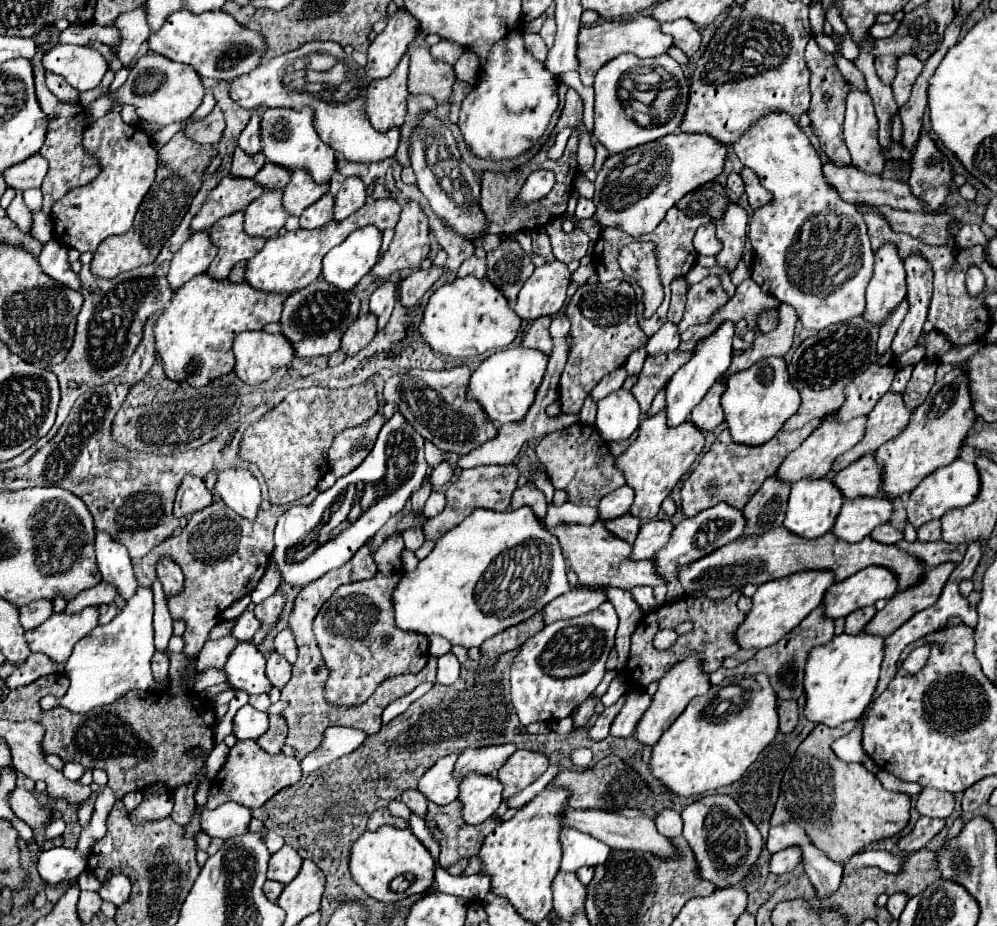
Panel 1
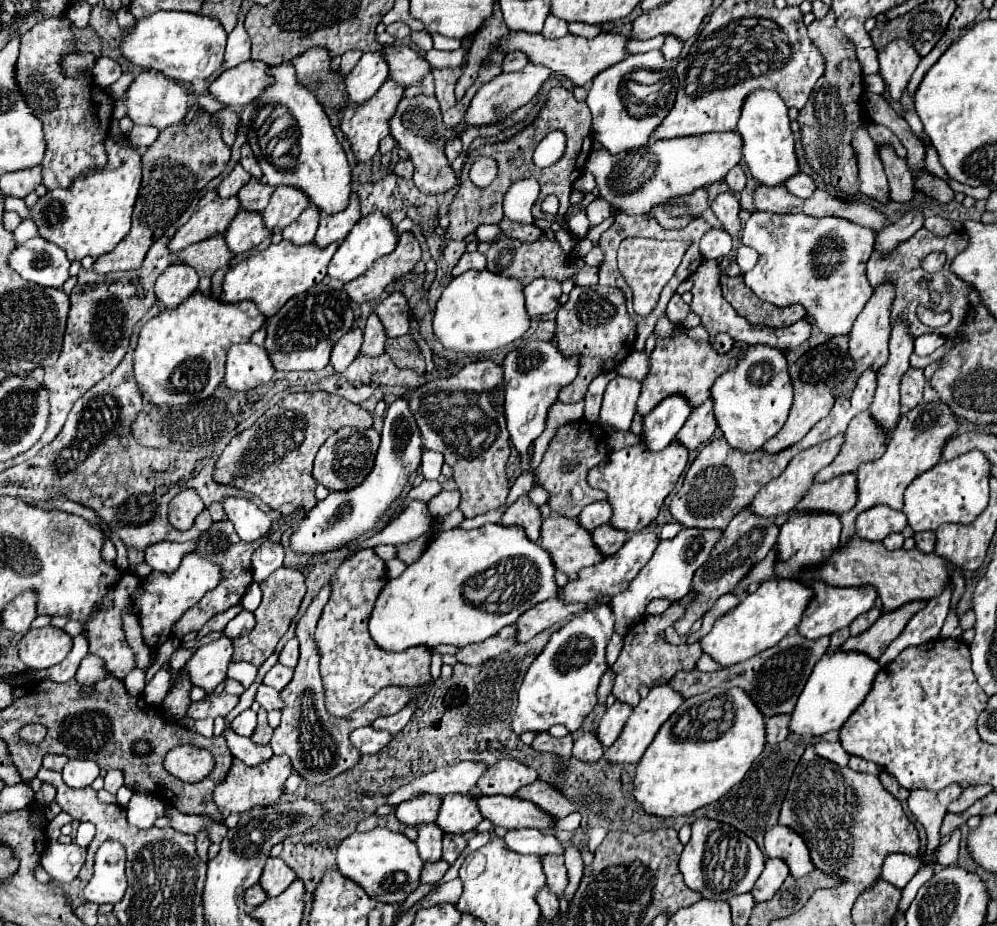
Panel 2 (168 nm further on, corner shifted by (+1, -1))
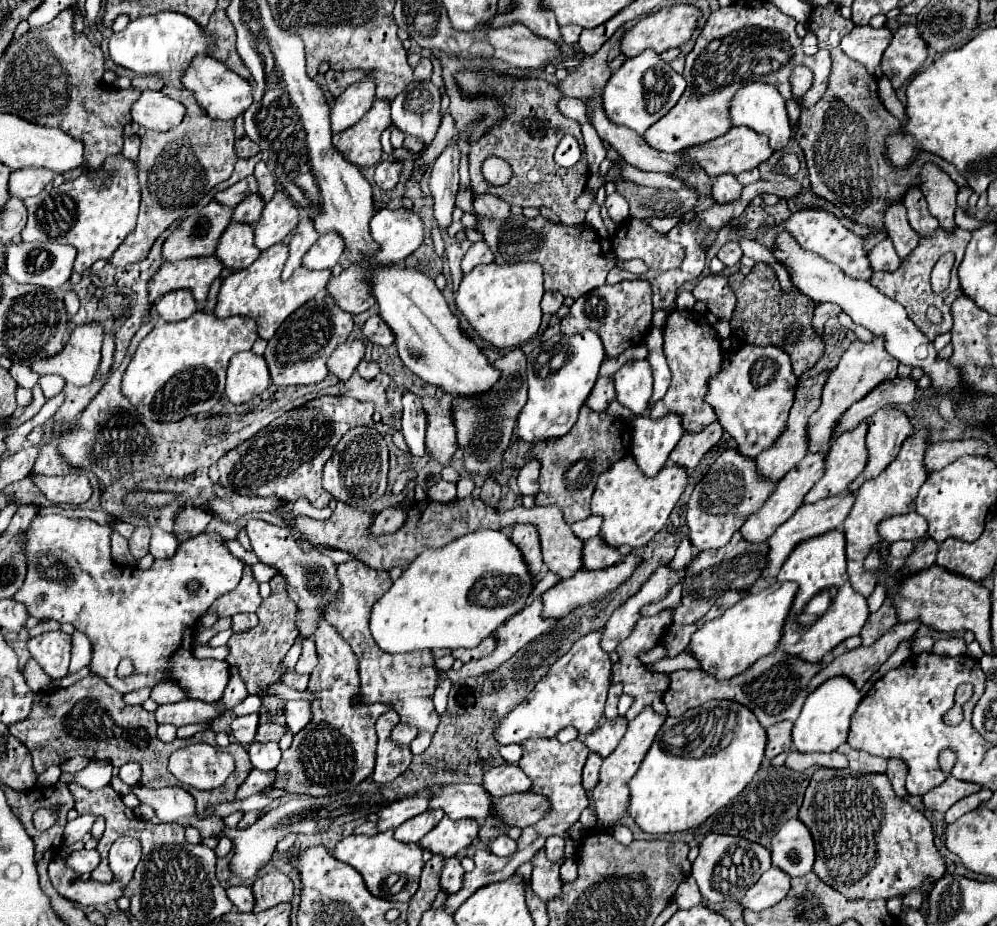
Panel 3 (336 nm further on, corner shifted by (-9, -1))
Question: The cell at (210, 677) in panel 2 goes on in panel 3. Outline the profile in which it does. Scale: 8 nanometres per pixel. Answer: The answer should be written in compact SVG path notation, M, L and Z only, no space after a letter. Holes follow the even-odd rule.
M35 515L31 529L25 533L29 573L21 591L17 591L13 599L23 603L27 611L41 621L53 619L57 623L71 623L75 629L83 631L93 647L93 657L89 663L91 673L103 677L105 683L109 683L119 693L141 687L153 689L159 681L169 677L177 681L177 685L187 693L187 699L199 699L203 703L221 701L229 683L229 663L213 658L193 657L193 627L217 597L237 587L245 563L231 555L225 539L217 533L201 533L183 541L171 559L153 561L151 569L147 571L115 565L111 559L109 541L111 527L107 525L99 525L89 519L67 519L63 515ZM191 579L201 583L201 589L195 595L187 591L187 581ZM123 657L129 657L137 671L127 679L117 677L117 665Z

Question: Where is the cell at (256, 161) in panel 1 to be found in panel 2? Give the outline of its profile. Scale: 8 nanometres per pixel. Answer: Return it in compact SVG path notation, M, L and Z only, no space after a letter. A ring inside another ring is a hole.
M237 163L235 165L235 169L221 181L221 185L217 187L217 193L221 195L221 197L231 197L231 195L237 195L239 193L239 189L247 183L251 179L251 175Z

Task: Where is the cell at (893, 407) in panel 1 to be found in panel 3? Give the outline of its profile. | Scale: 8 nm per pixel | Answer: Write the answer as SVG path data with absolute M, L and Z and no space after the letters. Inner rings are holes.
M863 421L853 431L847 431L833 441L831 451L827 455L825 475L805 495L803 503L817 503L821 499L841 495L847 491L847 485L867 465L865 435L867 435L867 423Z

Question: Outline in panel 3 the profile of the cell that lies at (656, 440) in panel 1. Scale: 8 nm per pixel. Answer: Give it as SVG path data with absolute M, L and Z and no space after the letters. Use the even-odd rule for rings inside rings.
M631 455L627 459L621 459L619 463L611 465L605 471L605 475L599 477L591 499L591 515L603 517L599 537L603 539L603 543L617 549L623 545L631 549L647 545L667 523L667 517L673 511L685 487L687 487L687 471L671 467L671 463L667 463L667 467L663 467L663 471L657 477L647 479L639 471Z

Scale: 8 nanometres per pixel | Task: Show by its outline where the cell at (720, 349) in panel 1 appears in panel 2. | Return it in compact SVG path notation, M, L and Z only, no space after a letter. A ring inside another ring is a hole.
M669 395L649 415L645 415L643 441L647 449L659 451L667 447L691 413L691 405L683 395Z

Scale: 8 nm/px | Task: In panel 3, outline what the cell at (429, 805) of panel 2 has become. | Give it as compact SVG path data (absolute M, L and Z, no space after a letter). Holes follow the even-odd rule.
M435 811L435 815L427 815L427 813L421 813L413 819L409 819L407 823L399 825L395 829L395 839L401 841L401 843L419 843L439 821L441 821L443 815L439 815L439 811Z

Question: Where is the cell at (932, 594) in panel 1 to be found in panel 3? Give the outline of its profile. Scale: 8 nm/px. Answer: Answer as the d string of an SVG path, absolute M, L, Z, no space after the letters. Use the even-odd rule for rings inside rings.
M899 623L887 635L879 637L871 647L857 647L835 657L811 679L811 687L807 687L809 693L831 677L847 677L857 689L861 689L865 681L889 659L889 655L895 651L895 645L899 645L903 639L911 639L917 629L919 623Z

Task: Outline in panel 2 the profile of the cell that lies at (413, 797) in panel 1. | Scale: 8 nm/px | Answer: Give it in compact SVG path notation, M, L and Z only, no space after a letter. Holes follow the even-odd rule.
M421 823L417 825L417 849L423 861L439 861L441 859L441 839L443 831L437 823Z

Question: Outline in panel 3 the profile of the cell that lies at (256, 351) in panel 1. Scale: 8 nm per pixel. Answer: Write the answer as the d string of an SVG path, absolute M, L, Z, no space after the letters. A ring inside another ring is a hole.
M247 351L231 357L227 367L225 395L233 405L243 405L261 395L271 385L271 377L263 357Z

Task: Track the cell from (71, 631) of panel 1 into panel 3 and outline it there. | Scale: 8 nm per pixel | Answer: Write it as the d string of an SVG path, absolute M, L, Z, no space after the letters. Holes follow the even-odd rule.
M43 633L39 637L33 637L27 647L31 657L51 679L61 679L67 675L71 655L71 637L67 633Z

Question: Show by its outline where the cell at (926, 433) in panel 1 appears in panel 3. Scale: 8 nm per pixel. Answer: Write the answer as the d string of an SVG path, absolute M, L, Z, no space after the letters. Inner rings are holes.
M911 435L907 443L903 443L897 459L879 475L879 479L871 479L871 483L865 483L857 493L855 493L855 503L851 513L847 515L843 523L843 535L845 535L845 555L847 555L847 575L851 579L851 585L855 591L859 591L863 597L869 597L877 585L877 575L867 571L863 567L865 557L869 555L871 549L881 553L881 559L885 561L889 557L889 543L877 533L877 527L881 521L893 517L893 515L903 515L911 513L915 509L915 497L919 487L925 483L927 471L923 471L923 451L927 449L927 441L923 435Z

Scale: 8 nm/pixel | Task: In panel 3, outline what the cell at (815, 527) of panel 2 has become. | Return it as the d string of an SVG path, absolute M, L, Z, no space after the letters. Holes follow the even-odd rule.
M829 531L827 535L819 535L819 539L807 539L807 543L801 543L801 547L795 549L795 553L789 555L787 563L783 563L777 581L793 581L799 585L793 605L789 609L787 621L781 629L781 641L777 645L779 651L797 657L801 661L807 663L819 663L823 659L825 653L829 653L833 647L837 647L841 641L845 641L847 637L859 635L861 627L865 625L867 617L869 617L869 609L867 609L867 601L863 595L859 595L847 577L845 541L841 531ZM827 591L831 595L831 605L829 609L811 625L811 627L803 627L799 625L797 617L803 613L805 605L817 595Z

